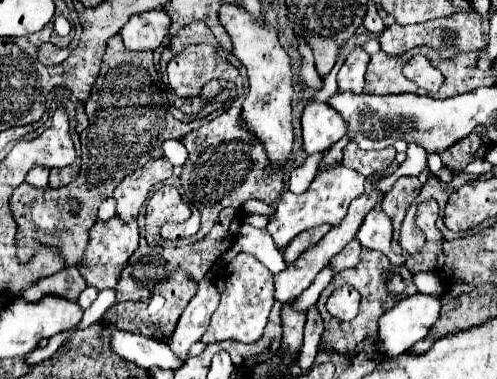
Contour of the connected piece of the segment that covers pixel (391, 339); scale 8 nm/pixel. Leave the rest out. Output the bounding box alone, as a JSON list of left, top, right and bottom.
[379,292,441,358]

